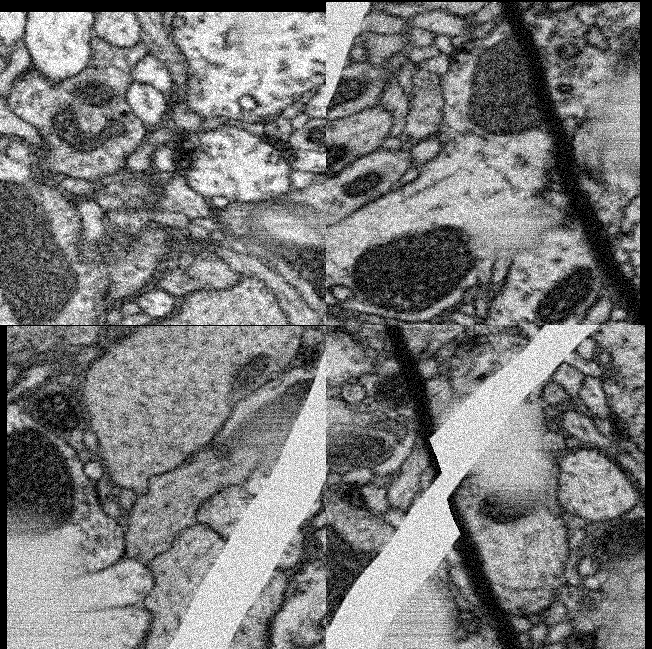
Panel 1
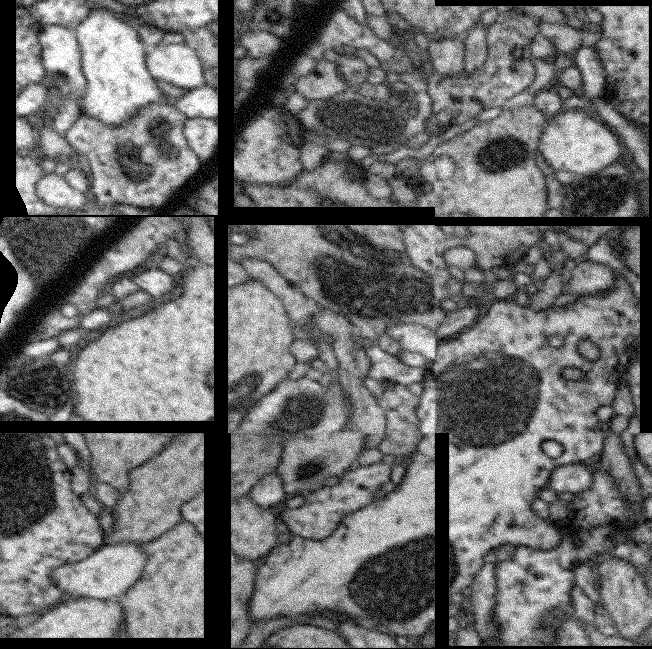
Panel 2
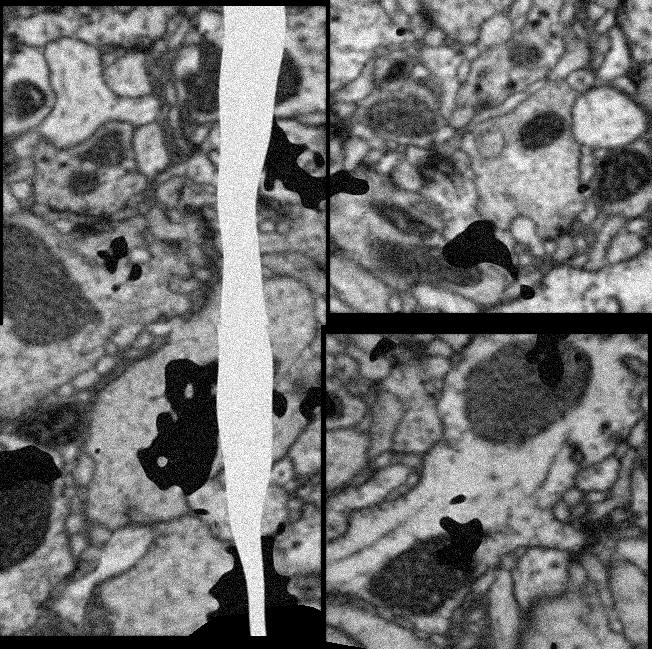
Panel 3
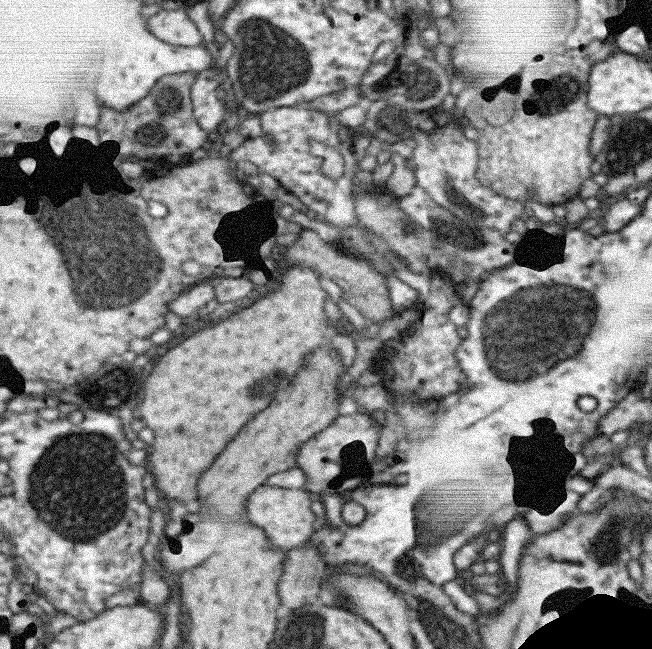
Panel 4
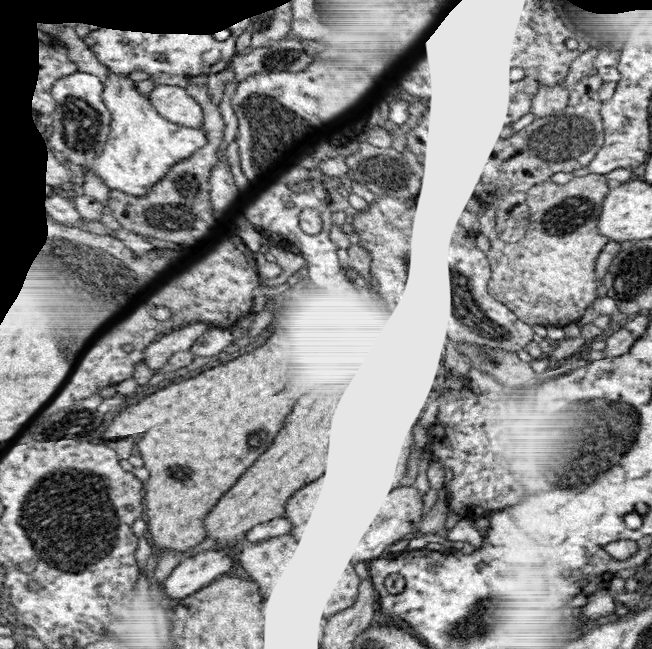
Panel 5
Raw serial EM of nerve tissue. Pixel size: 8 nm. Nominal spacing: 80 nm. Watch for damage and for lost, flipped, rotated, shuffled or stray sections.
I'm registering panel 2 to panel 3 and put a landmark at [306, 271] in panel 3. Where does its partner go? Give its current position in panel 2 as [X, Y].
[279, 283]

